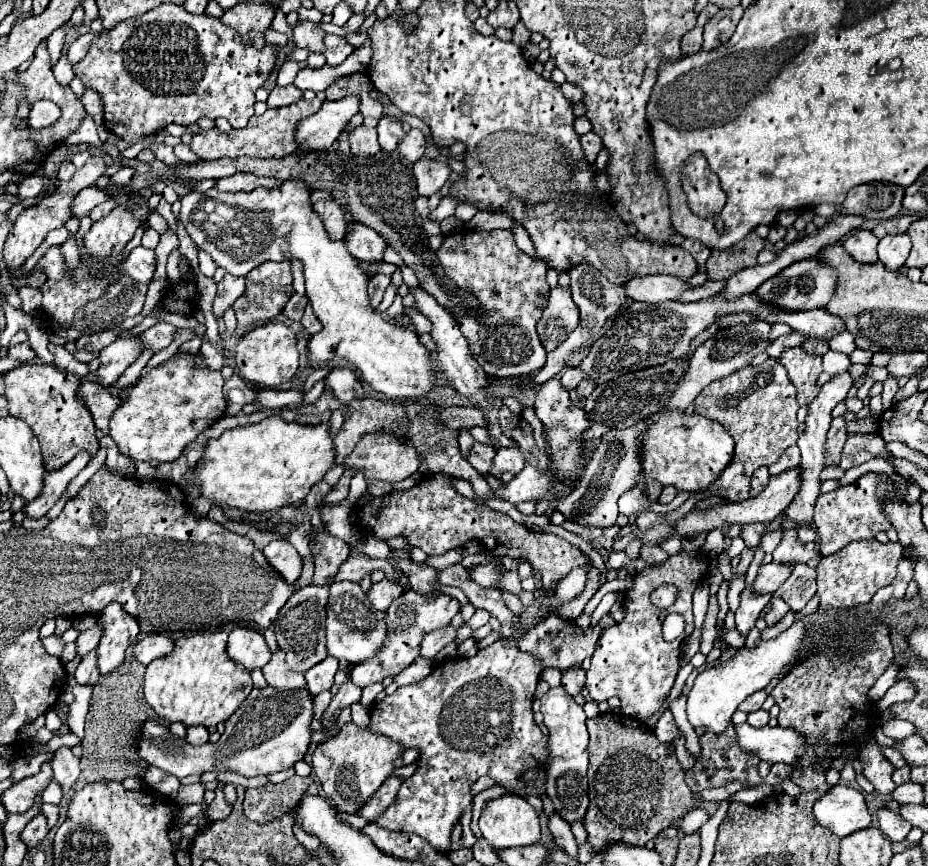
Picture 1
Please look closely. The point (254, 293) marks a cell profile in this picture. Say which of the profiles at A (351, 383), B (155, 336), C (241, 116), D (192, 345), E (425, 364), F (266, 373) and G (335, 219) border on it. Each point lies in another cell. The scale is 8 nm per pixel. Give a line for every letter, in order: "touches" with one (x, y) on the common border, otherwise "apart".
A: apart
B: apart
C: apart
D: apart
E: touches (267, 261)
F: touches (262, 323)
G: apart

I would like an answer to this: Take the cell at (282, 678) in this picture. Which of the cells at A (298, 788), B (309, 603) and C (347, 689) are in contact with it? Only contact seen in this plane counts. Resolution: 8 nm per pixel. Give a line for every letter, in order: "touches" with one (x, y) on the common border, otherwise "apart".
A: apart
B: touches (287, 663)
C: apart

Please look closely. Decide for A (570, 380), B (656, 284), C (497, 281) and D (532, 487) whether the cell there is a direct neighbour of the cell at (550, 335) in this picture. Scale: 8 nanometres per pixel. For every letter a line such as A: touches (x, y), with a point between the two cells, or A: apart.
A: apart
B: apart
C: touches (537, 323)
D: apart

